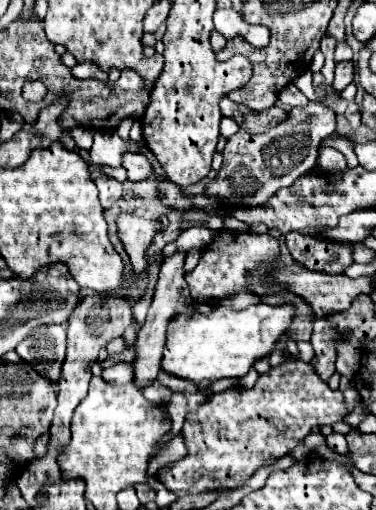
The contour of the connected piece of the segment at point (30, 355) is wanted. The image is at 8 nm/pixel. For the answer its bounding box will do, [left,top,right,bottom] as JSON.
[16,325,66,383]

